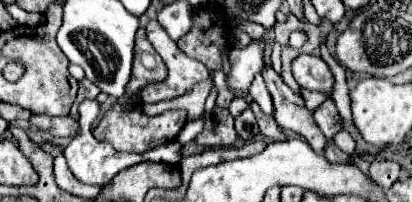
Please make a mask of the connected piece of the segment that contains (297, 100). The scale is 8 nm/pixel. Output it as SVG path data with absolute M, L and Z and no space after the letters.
M265 65L261 75L273 97L273 105L275 105L273 117L275 117L277 125L285 131L293 131L293 133L301 135L317 153L323 153L327 139L321 133L321 129L317 127L317 123L313 121L313 113L305 109L301 95L295 95L281 81L281 77L273 71L271 65Z

